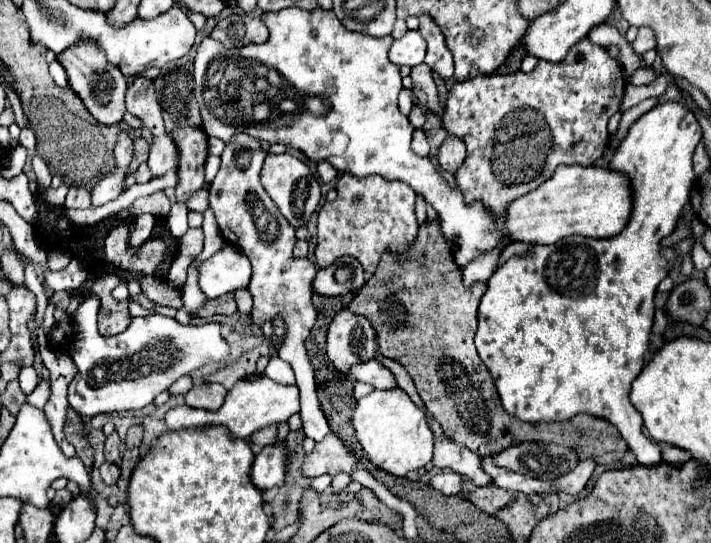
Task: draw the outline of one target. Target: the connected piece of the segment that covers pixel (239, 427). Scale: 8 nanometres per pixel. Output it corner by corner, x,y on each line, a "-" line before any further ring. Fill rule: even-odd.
253,375
249,379
241,379
227,395
223,407
219,411
207,411
207,409
195,409
195,407
175,407
167,411
165,425
167,429
191,429
191,427
207,427
207,425
223,425
227,427
237,439
249,439
255,431
287,421
293,413
299,413
299,389
297,385
281,385
271,381
265,375

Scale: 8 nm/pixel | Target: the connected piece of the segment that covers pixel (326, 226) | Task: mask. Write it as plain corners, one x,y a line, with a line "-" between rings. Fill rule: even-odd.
341,175
337,181
337,199
325,203
319,211
315,261
319,267
329,267
335,259
351,255
363,265
365,273
371,275
379,265
383,251
389,249
399,253
411,245
411,239
417,237
417,227
415,191
407,183
387,181
379,175
363,179

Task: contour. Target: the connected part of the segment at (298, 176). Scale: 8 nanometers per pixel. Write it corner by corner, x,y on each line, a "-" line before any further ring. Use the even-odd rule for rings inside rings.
267,153
265,163
263,163
263,169
261,169
261,183
263,183
265,191
269,193
269,197
273,199
273,203
279,207
281,215
285,215
287,221
293,227
305,225
309,221
311,213
317,209
319,199
321,199
319,183
311,175
309,167
301,159
297,159
297,157
289,155
289,153
283,153
283,155

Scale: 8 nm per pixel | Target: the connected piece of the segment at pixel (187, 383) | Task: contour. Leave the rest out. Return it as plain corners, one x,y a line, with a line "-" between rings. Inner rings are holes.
181,377
175,385
169,387
169,391
173,395
185,395
185,393
189,393
189,389
193,389
193,379
191,377

